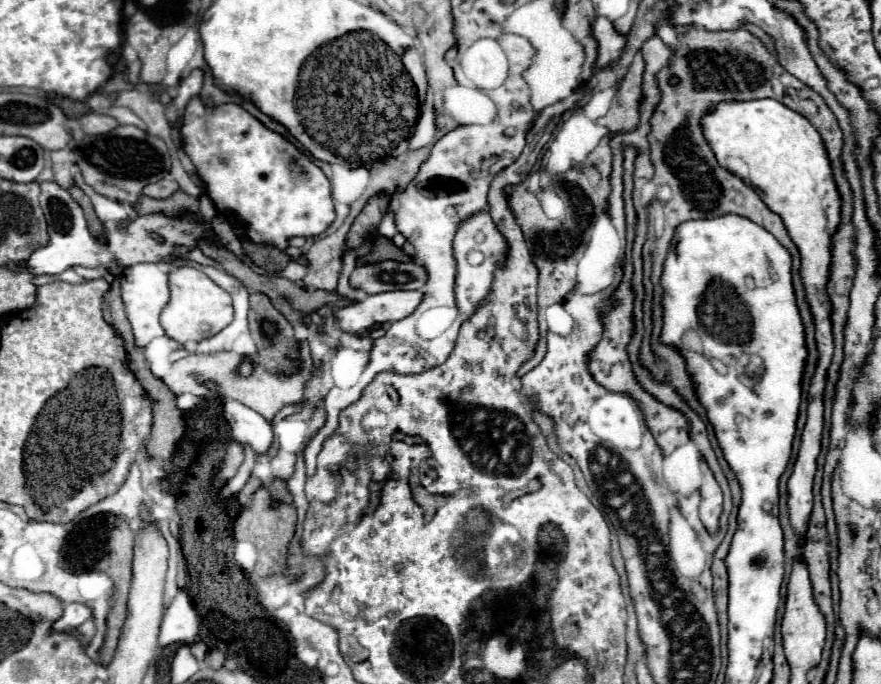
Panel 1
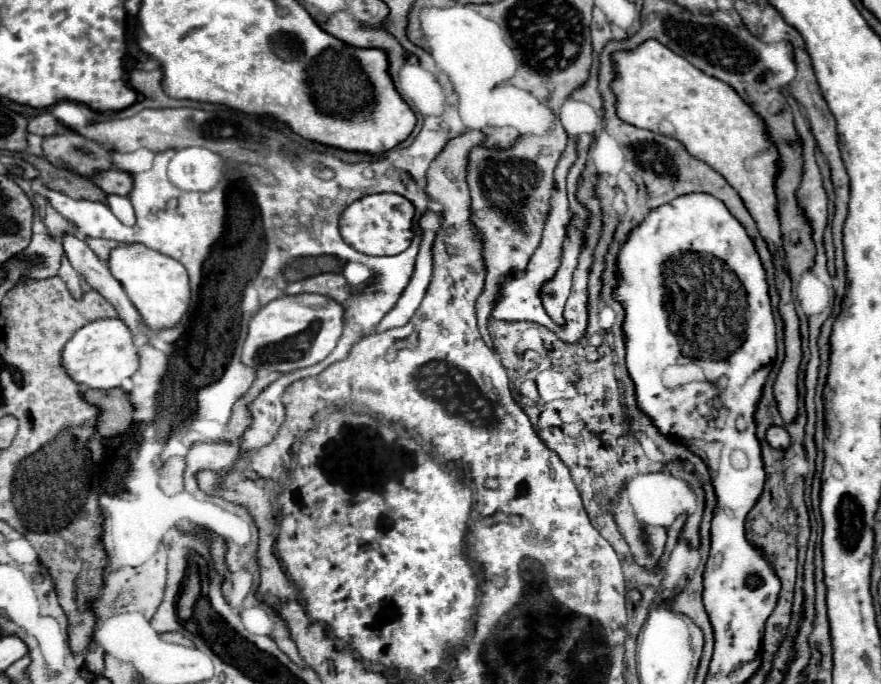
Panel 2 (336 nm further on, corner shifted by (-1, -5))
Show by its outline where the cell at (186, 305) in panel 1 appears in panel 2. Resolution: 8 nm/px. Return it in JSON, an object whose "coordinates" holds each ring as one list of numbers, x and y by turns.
{"coordinates":[[122,244,110,254,110,272,124,286,128,298,152,330,174,328,190,308,190,280,186,268,156,250,146,248,144,244]]}

